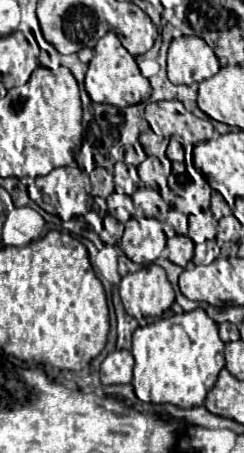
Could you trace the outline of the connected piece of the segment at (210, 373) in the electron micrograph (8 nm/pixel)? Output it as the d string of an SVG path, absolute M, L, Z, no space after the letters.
M197 308L193 312L185 314L173 314L169 318L163 318L159 322L153 322L149 326L137 328L133 332L133 358L135 358L135 370L133 370L133 388L139 400L147 400L153 404L175 404L179 408L195 408L205 402L207 392L217 382L217 374L225 366L223 356L223 340L219 338L217 324L205 314L203 308Z

